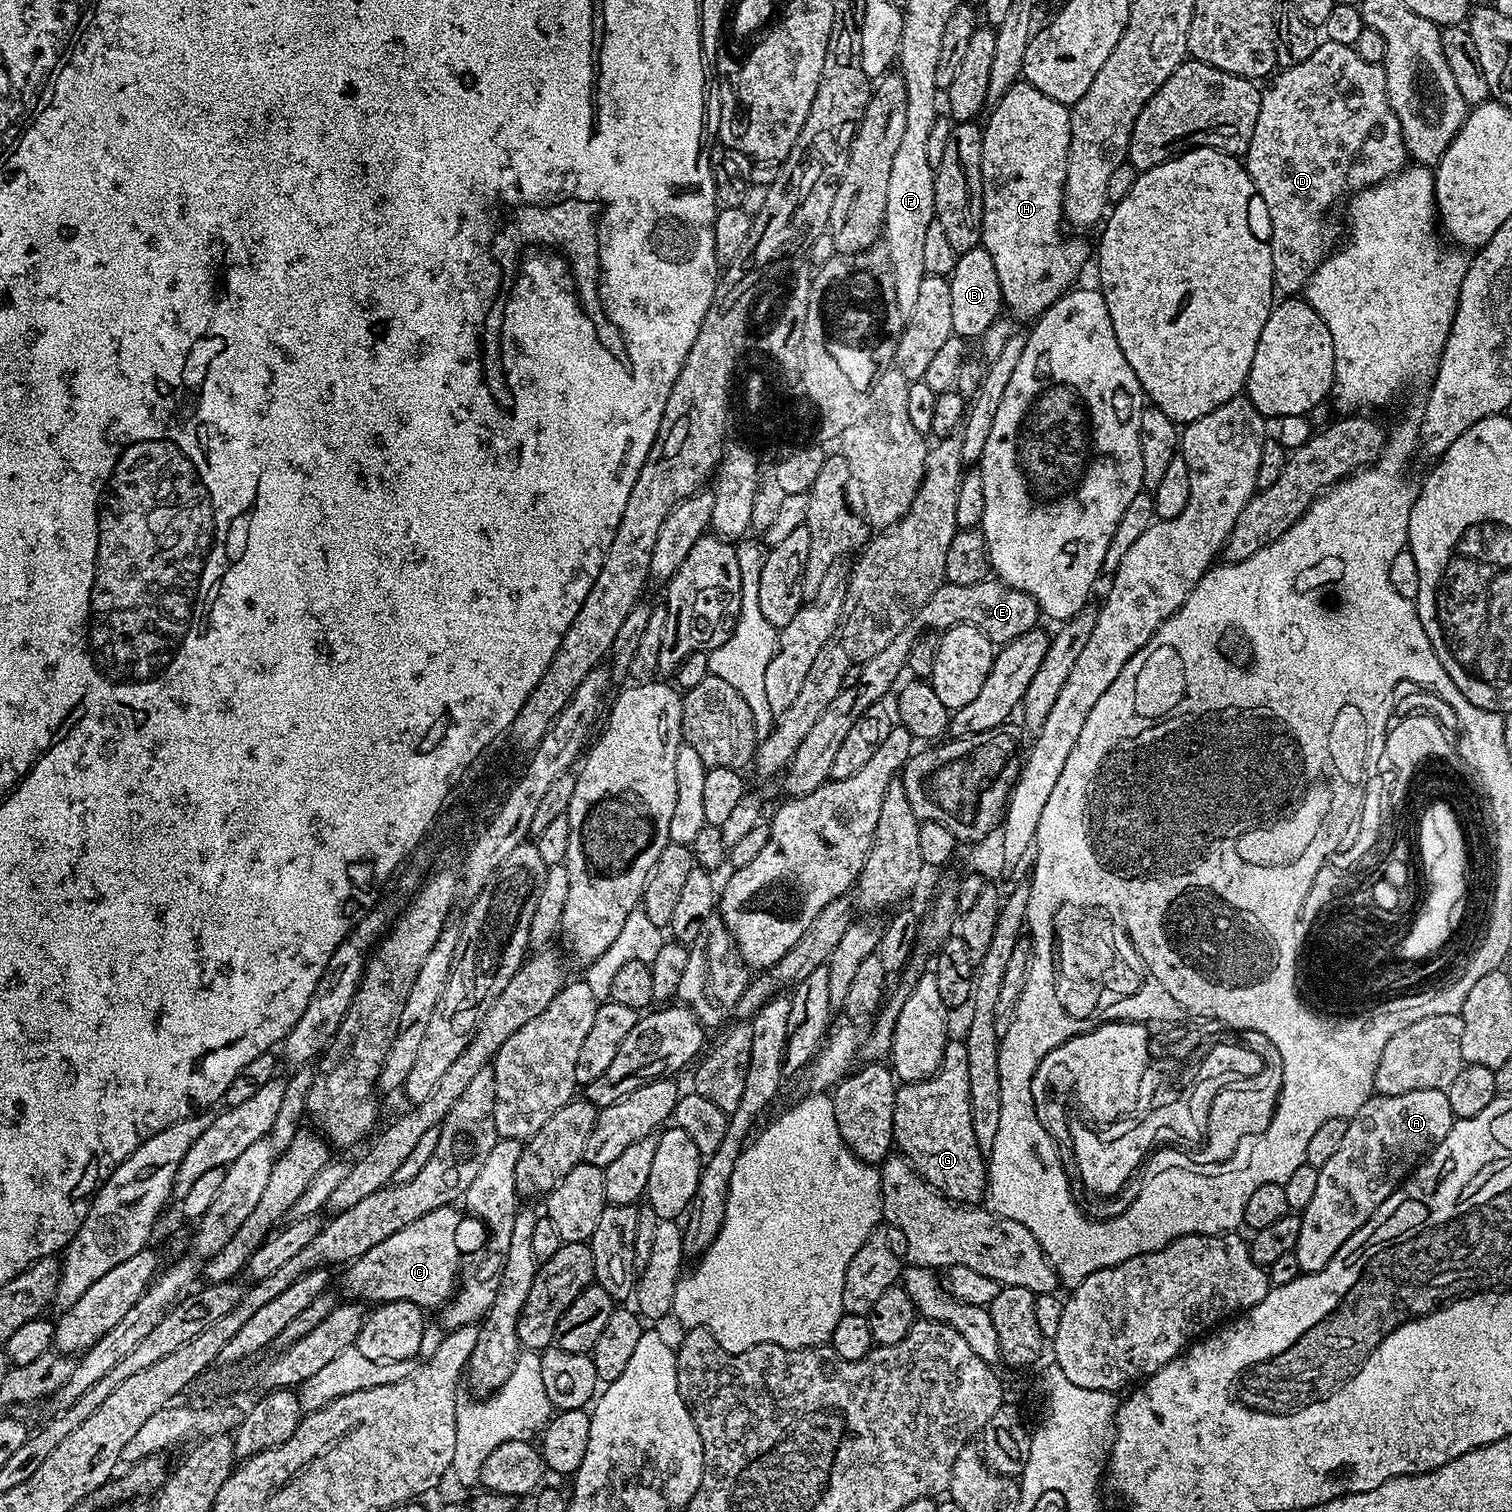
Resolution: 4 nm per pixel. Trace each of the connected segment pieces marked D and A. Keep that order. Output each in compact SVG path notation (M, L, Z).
M1322 42L1318 46L1318 50L1314 50L1314 54L1310 54L1310 58L1306 58L1306 62L1302 62L1302 66L1298 66L1293 72L1287 73L1277 82L1273 88L1270 88L1268 95L1268 109L1262 118L1262 122L1258 126L1255 136L1248 141L1248 151L1246 153L1246 167L1255 195L1264 203L1264 208L1268 211L1268 224L1272 227L1272 236L1270 235L1270 243L1272 245L1272 269L1276 275L1276 288L1284 291L1284 294L1296 294L1296 292L1305 287L1306 281L1310 275L1310 270L1315 269L1318 261L1321 259L1320 253L1320 215L1328 208L1328 203L1332 198L1340 192L1340 180L1344 180L1352 172L1352 167L1357 164L1360 167L1360 184L1371 186L1379 183L1381 180L1390 176L1397 171L1396 164L1403 165L1406 160L1406 150L1400 143L1393 140L1392 130L1389 127L1387 118L1384 116L1382 102L1380 101L1380 80L1342 80L1342 44L1329 44Z
M1442 1088L1430 1090L1410 1090L1392 1096L1373 1094L1368 1101L1361 1106L1358 1114L1354 1114L1348 1120L1346 1138L1342 1138L1342 1146L1334 1153L1330 1162L1326 1162L1319 1168L1318 1186L1315 1187L1314 1198L1304 1208L1300 1216L1300 1229L1298 1230L1298 1242L1296 1243L1296 1257L1301 1273L1317 1272L1322 1270L1334 1258L1334 1254L1365 1224L1373 1214L1390 1198L1390 1194L1399 1188L1410 1173L1434 1151L1450 1134L1454 1123L1454 1117L1450 1110L1450 1098L1447 1091Z

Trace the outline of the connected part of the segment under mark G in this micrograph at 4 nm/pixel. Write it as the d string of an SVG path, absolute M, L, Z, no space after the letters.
M949 1039L940 1068L929 1080L920 1080L916 1084L901 1083L897 1087L892 1138L895 1147L903 1153L913 1169L953 1204L976 1206L981 1203L980 1199L985 1199L988 1191L988 1165L985 1153L978 1146L978 1138L974 1136L970 1118L970 1069L966 1063L963 1039Z

